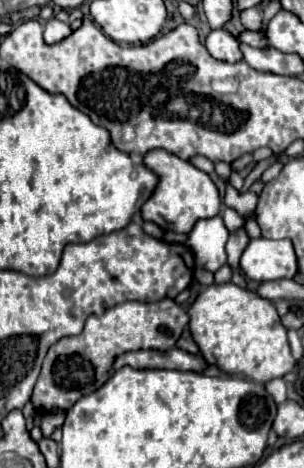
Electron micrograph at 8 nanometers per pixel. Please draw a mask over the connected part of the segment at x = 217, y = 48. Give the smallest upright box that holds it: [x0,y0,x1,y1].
[205,30,243,62]

